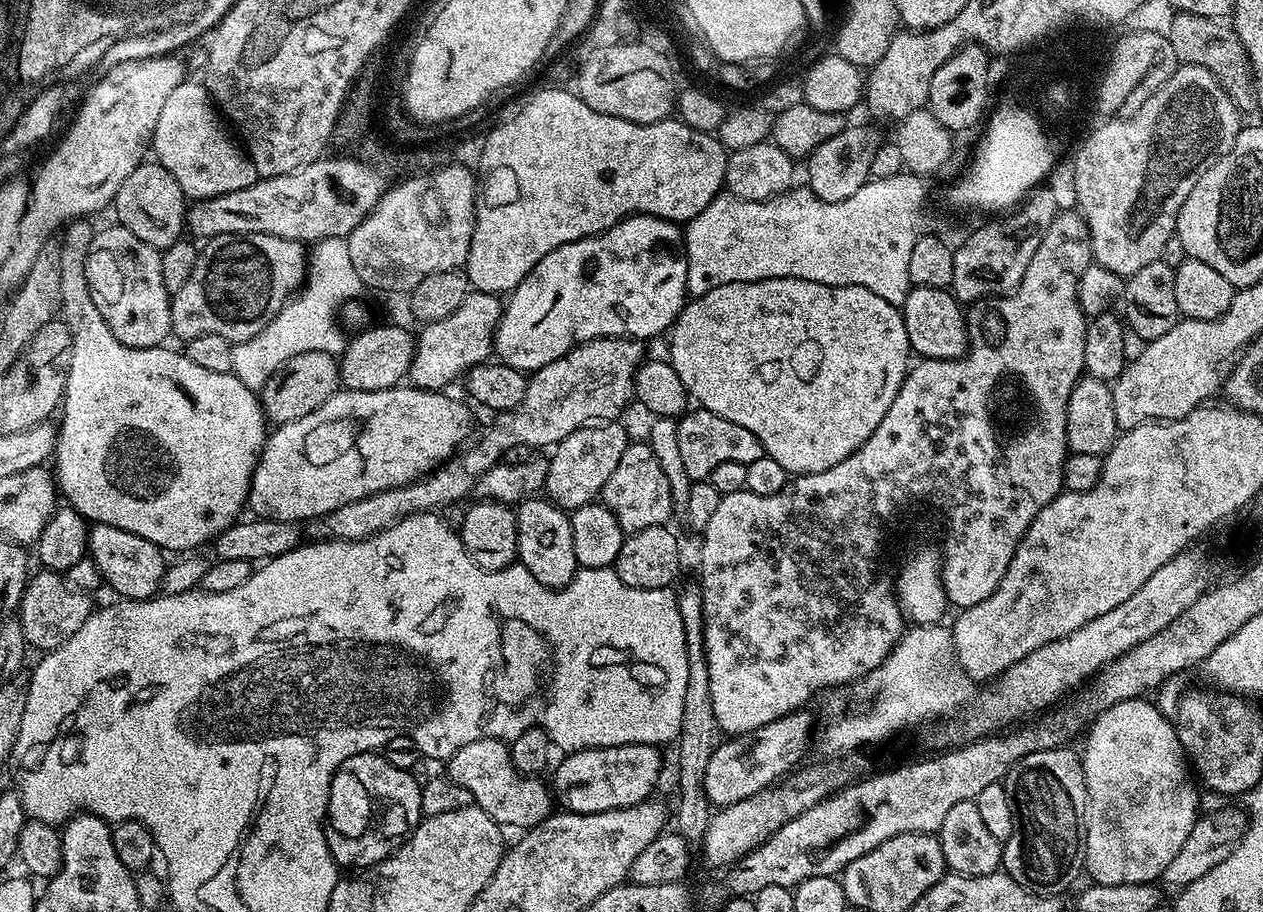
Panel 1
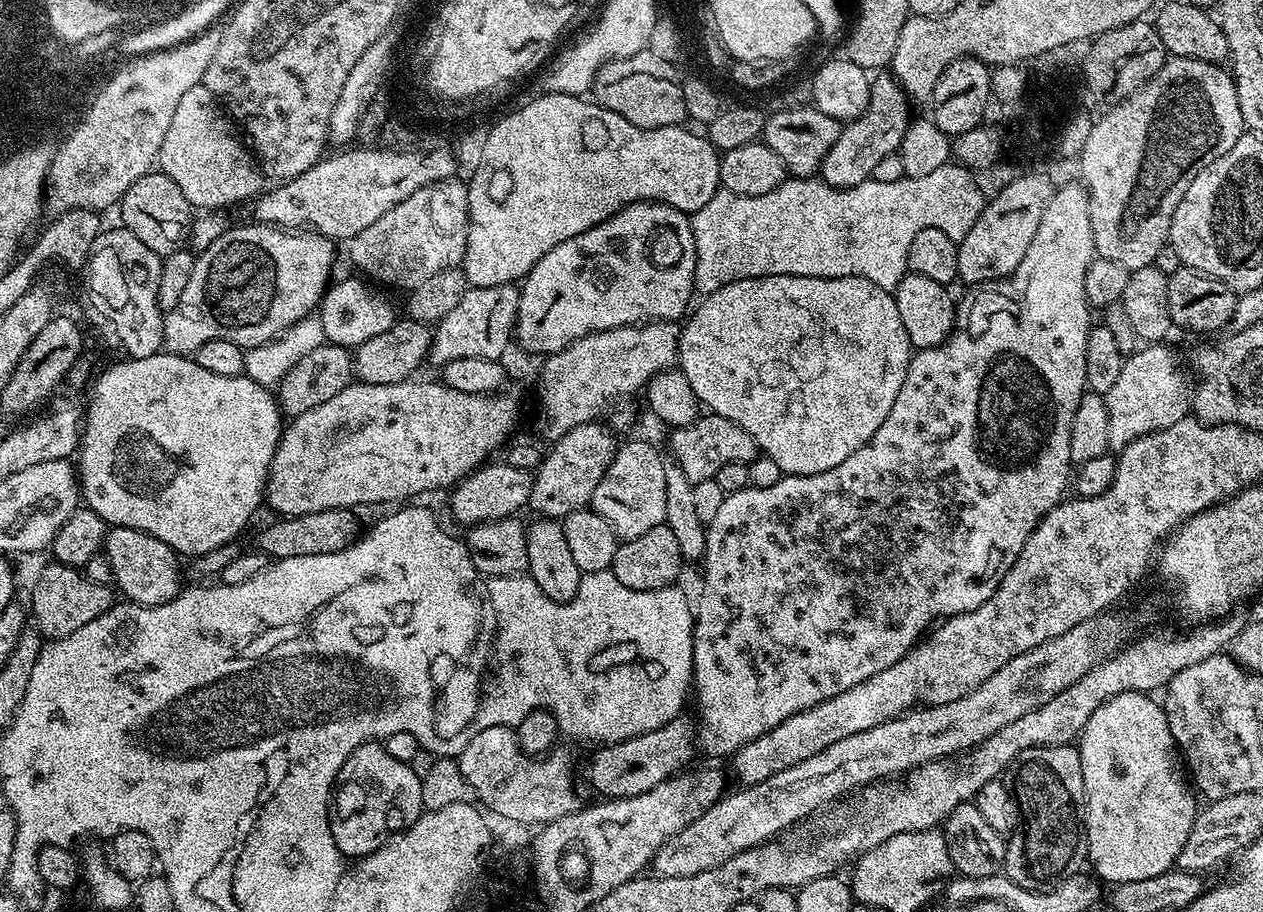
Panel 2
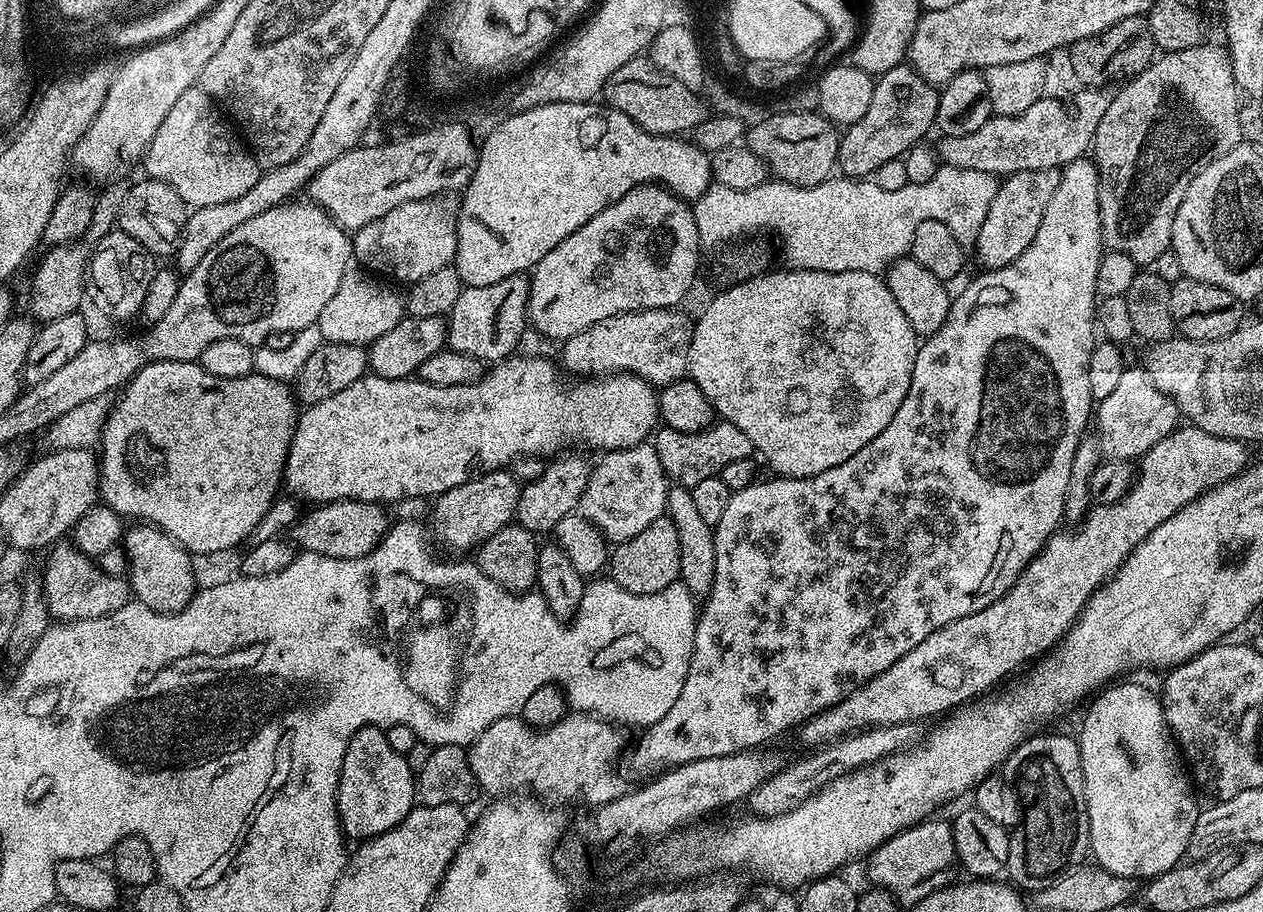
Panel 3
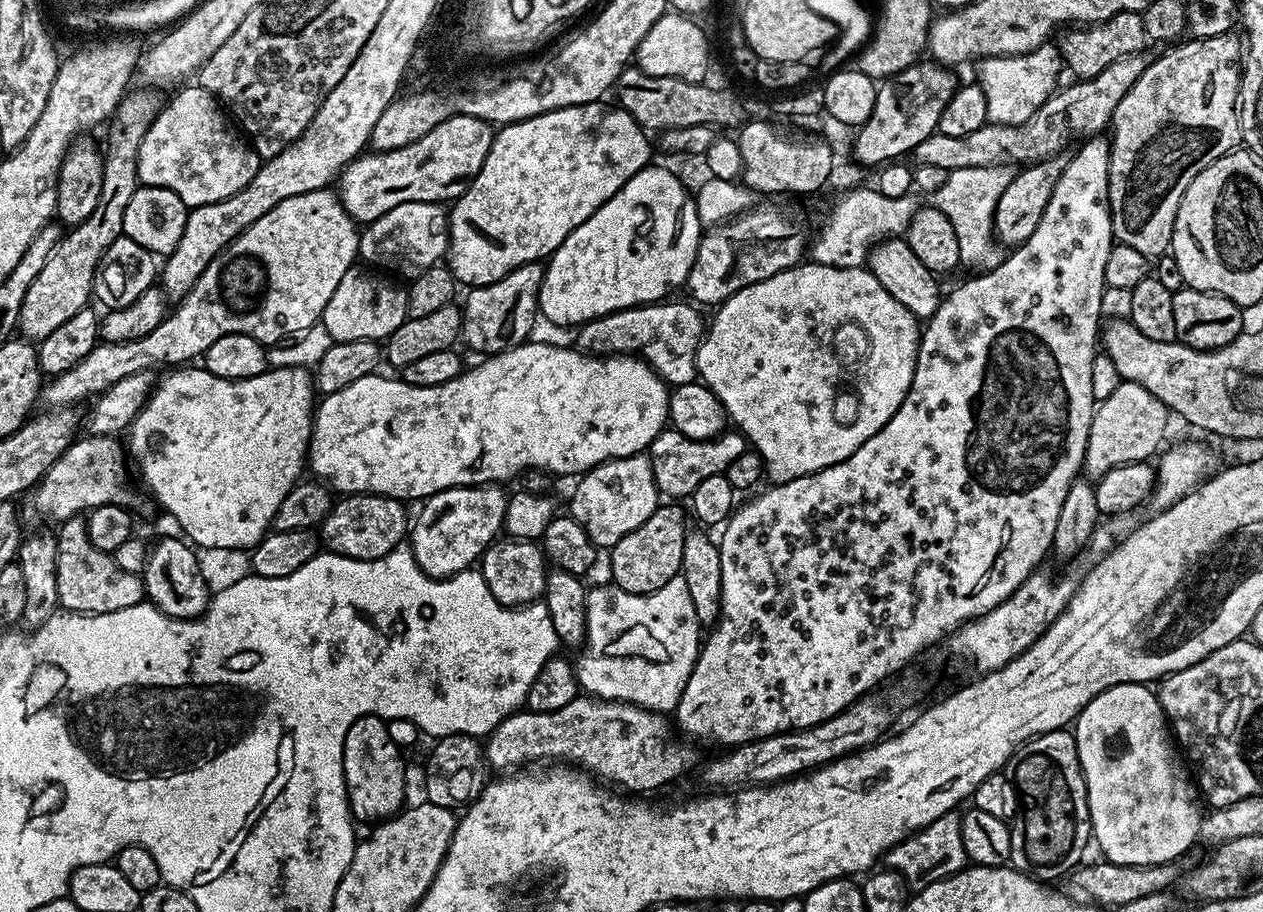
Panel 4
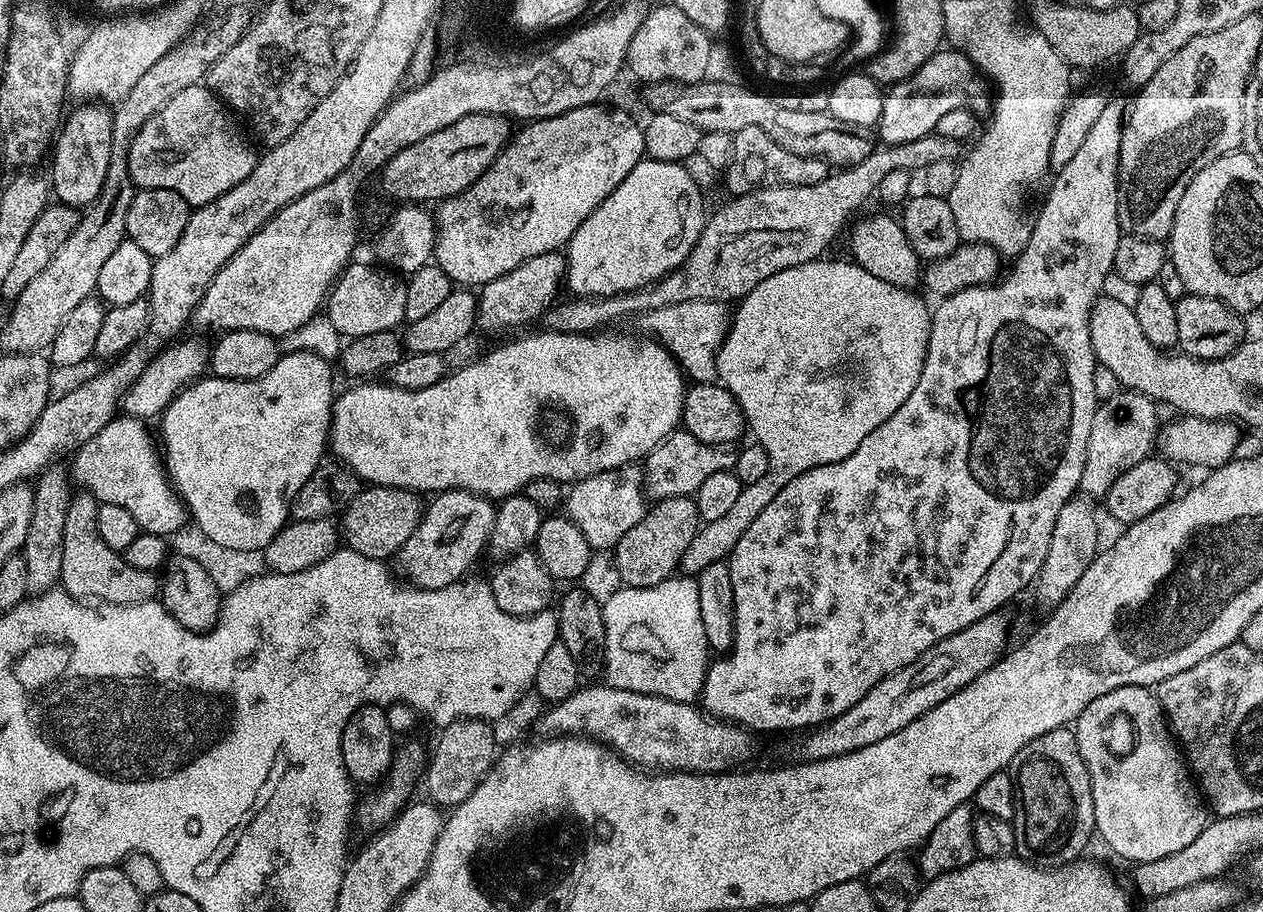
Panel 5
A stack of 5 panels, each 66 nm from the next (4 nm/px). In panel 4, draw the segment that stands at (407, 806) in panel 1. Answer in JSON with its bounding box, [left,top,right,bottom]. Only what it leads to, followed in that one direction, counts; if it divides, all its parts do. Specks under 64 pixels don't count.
[342,716,405,822]

